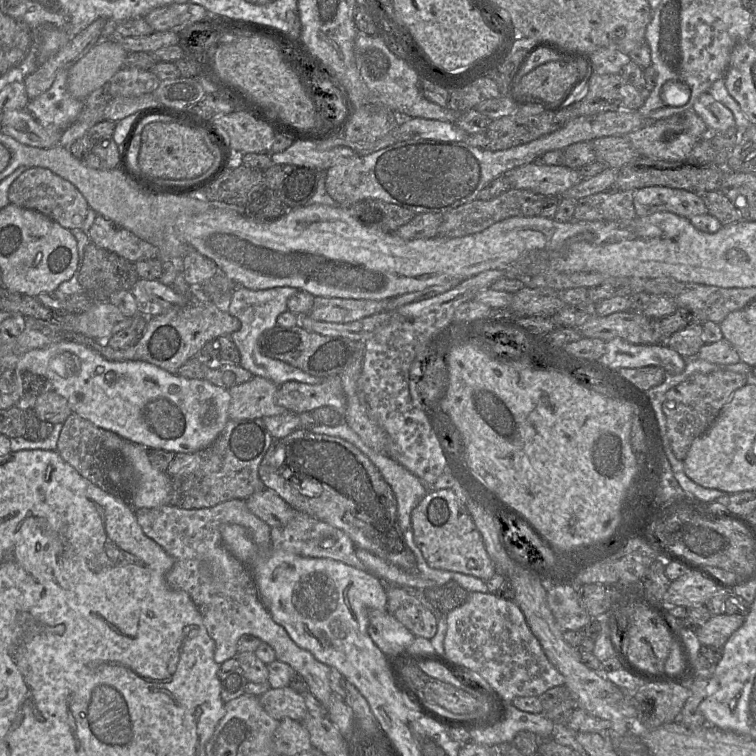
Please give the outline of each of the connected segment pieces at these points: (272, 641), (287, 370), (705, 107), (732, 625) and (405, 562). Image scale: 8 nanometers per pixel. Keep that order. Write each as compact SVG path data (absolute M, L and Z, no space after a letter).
M233 499L211 508L200 509L183 509L173 505L157 508L141 508L135 510L135 515L144 534L160 545L173 558L173 566L165 576L166 583L172 590L186 592L197 606L202 615L204 626L209 636L215 642L215 662L221 665L226 660L236 657L238 655L237 644L243 635L256 636L273 647L276 660L290 665L298 675L305 679L309 687L309 692L327 710L330 696L333 693L329 681L330 666L321 663L312 653L299 647L287 631L272 619L269 611L261 601L251 571L234 557L223 544L221 527L226 524L237 524L247 530L251 540L263 556L268 556L271 553L271 527L248 509L245 500Z
M236 285L232 293L229 313L239 319L241 327L230 335L230 338L240 352L240 366L250 371L254 376L263 377L280 386L289 381L307 384L319 384L326 378L310 375L286 362L273 359L262 354L259 348L259 338L267 330L277 325L277 318L287 309L287 301L299 290L294 287L274 287L264 290L252 290L242 285Z
M709 92L702 93L692 109L705 122L710 133L724 132L736 126L733 113Z
M712 615L695 633L702 645L723 647L731 635L744 623L741 615Z
M297 429L286 437L273 440L259 465L258 474L266 488L273 490L296 511L342 530L356 548L369 551L406 573L418 573L415 555L407 545L399 525L397 500L390 485L372 461L353 444L339 437Z

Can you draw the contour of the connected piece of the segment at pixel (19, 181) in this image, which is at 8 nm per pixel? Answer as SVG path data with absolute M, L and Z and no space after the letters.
M41 167L28 168L16 178L9 188L8 198L11 204L40 212L68 230L81 229L89 209L85 198L73 184Z

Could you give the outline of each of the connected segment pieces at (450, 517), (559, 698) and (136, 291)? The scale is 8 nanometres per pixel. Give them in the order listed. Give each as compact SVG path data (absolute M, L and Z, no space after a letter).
M452 489L429 490L412 511L411 523L414 541L431 568L459 572L484 581L497 573L466 505Z
M565 685L550 688L539 696L542 704L542 714L554 724L568 724L574 710L576 701Z
M139 278L130 292L135 298L138 313L145 317L162 314L174 305L185 305L187 302L184 296L175 294L172 287L158 280Z

